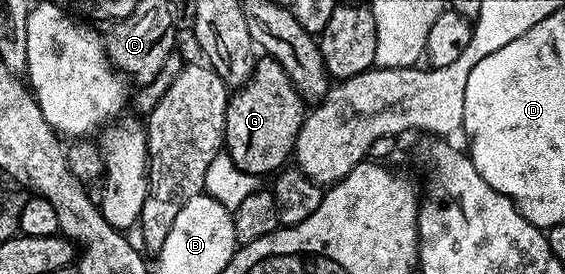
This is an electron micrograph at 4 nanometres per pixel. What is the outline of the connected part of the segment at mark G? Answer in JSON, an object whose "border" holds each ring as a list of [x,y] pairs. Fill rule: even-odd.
{"border":[[[265,55],[259,56],[255,60],[254,70],[250,78],[243,85],[237,86],[229,94],[226,102],[224,152],[232,159],[232,163],[236,163],[236,167],[240,167],[240,171],[255,175],[277,174],[291,160],[303,116],[304,102],[302,96],[296,91],[292,79],[288,79],[284,67],[280,63],[276,63],[276,59]]]}

